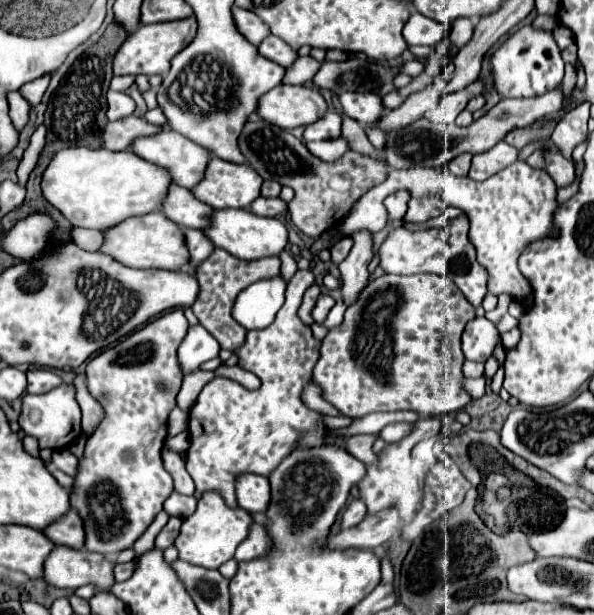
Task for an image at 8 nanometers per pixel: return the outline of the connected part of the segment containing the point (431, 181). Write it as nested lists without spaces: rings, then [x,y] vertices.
[[[517,161],[503,169],[501,173],[485,179],[473,181],[469,177],[455,177],[445,167],[409,167],[409,169],[391,169],[385,183],[373,187],[365,193],[353,207],[353,213],[343,219],[341,229],[351,235],[353,231],[363,229],[381,231],[387,224],[388,213],[383,204],[387,195],[395,191],[409,191],[411,197],[441,197],[447,205],[459,207],[469,215],[471,231],[469,239],[477,247],[477,259],[481,265],[487,267],[489,279],[489,293],[501,295],[507,293],[511,299],[523,303],[531,297],[533,287],[525,281],[525,275],[519,271],[519,255],[531,245],[533,241],[545,237],[557,237],[557,227],[553,223],[553,213],[559,207],[557,201],[557,185],[553,179],[541,171],[533,169],[523,161]]]

